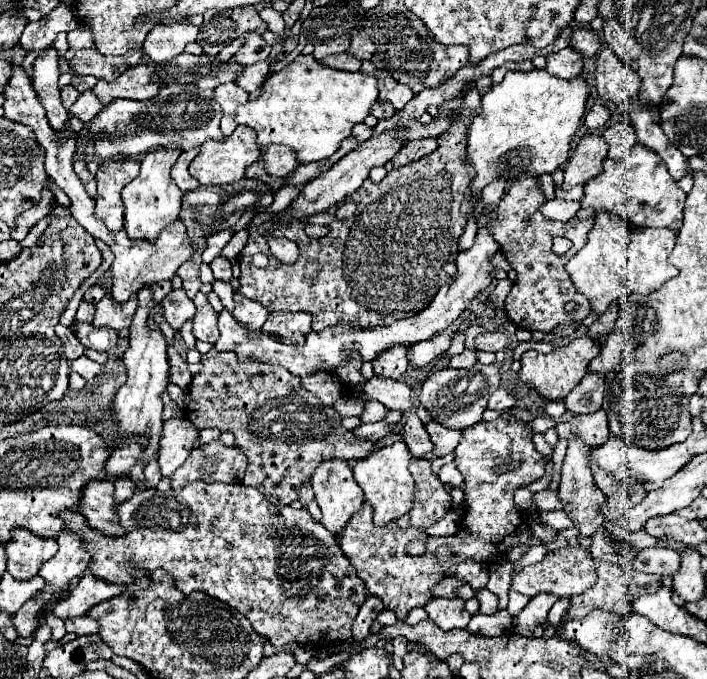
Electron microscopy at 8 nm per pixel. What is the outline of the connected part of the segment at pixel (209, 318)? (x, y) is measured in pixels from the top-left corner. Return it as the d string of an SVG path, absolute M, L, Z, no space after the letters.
M197 293L193 299L197 313L193 317L193 335L199 341L207 341L211 345L215 345L217 337L219 337L219 329L217 329L217 313L213 311L211 303L207 301L205 293Z

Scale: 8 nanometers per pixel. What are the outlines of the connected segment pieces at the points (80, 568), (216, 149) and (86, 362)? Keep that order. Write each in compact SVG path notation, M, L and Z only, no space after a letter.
M59 533L57 543L59 543L59 551L39 571L39 575L45 579L45 587L39 593L49 593L53 595L53 599L41 605L37 627L41 627L45 623L45 617L53 611L53 607L63 597L69 595L71 583L75 583L75 579L87 571L87 563L89 563L89 555L87 551L83 551L79 535Z
M239 125L233 135L225 137L223 141L205 141L201 145L199 155L193 159L193 163L189 165L189 173L201 183L201 185L227 185L227 183L235 183L239 179L245 177L245 169L255 163L259 159L259 145L255 143L255 133L251 131L251 127Z
M81 355L79 359L75 359L75 361L71 361L71 369L75 371L75 373L79 373L83 379L93 379L99 371L101 371L101 365L99 363L95 363L95 361L91 361L87 355Z

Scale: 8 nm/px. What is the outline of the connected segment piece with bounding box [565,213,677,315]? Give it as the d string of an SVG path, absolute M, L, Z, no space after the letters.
M597 213L593 229L589 231L587 245L575 253L569 263L565 265L567 273L571 275L577 291L587 295L595 313L603 315L611 301L627 293L651 293L657 291L667 279L677 277L677 269L669 265L667 257L675 245L675 231L663 229L639 229L639 247L631 245L631 231L619 221L613 221L609 213Z

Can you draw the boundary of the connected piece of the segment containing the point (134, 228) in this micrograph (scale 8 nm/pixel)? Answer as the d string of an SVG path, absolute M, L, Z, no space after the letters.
M155 149L151 153L147 153L147 157L141 161L141 171L139 175L127 183L121 191L121 199L125 205L125 231L129 239L143 239L153 243L157 239L157 235L171 223L175 223L179 219L179 211L181 211L181 189L173 183L169 171L175 165L177 157L181 155L181 149Z

